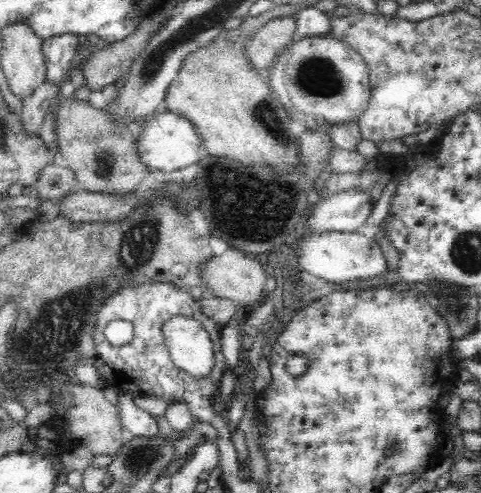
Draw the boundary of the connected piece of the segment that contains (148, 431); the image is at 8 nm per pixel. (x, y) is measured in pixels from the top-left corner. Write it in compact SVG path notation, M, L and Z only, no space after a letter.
M118 391L118 396L119 407L116 409L125 434L127 436L157 438L159 432L155 417L135 405L133 394Z

